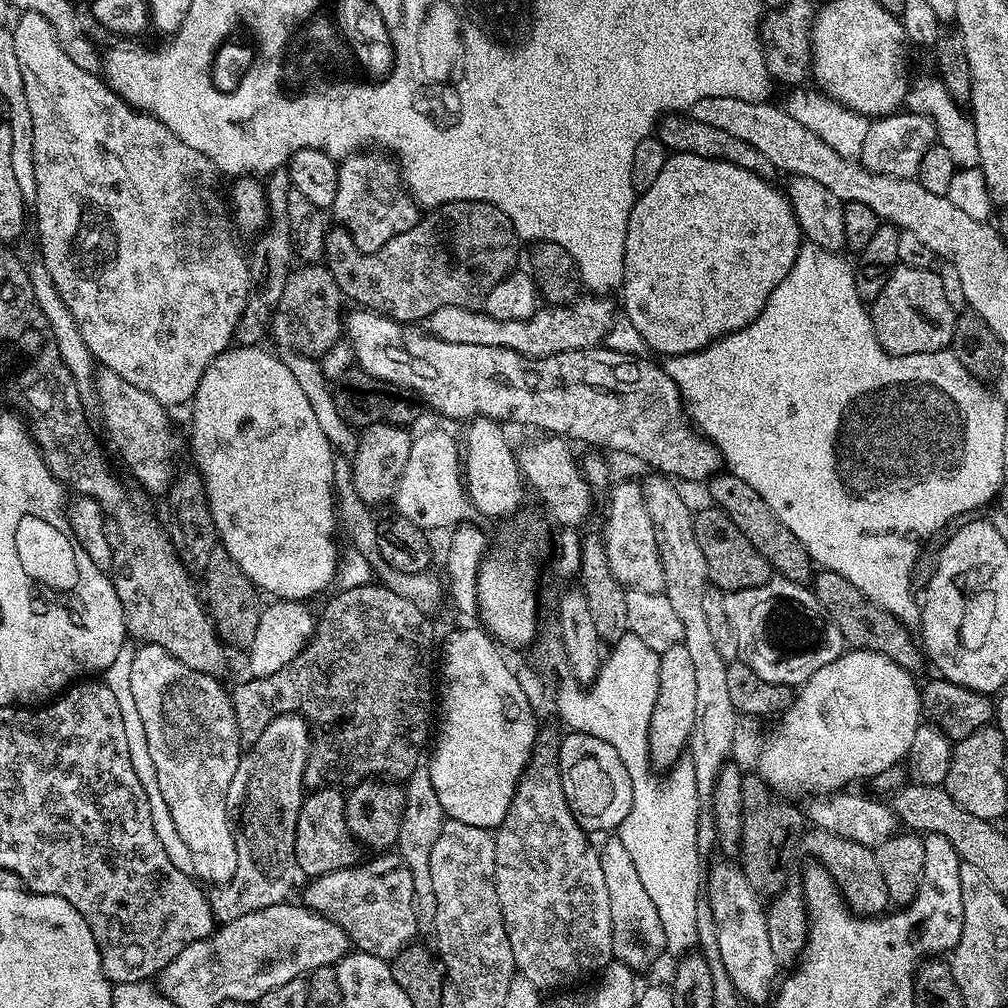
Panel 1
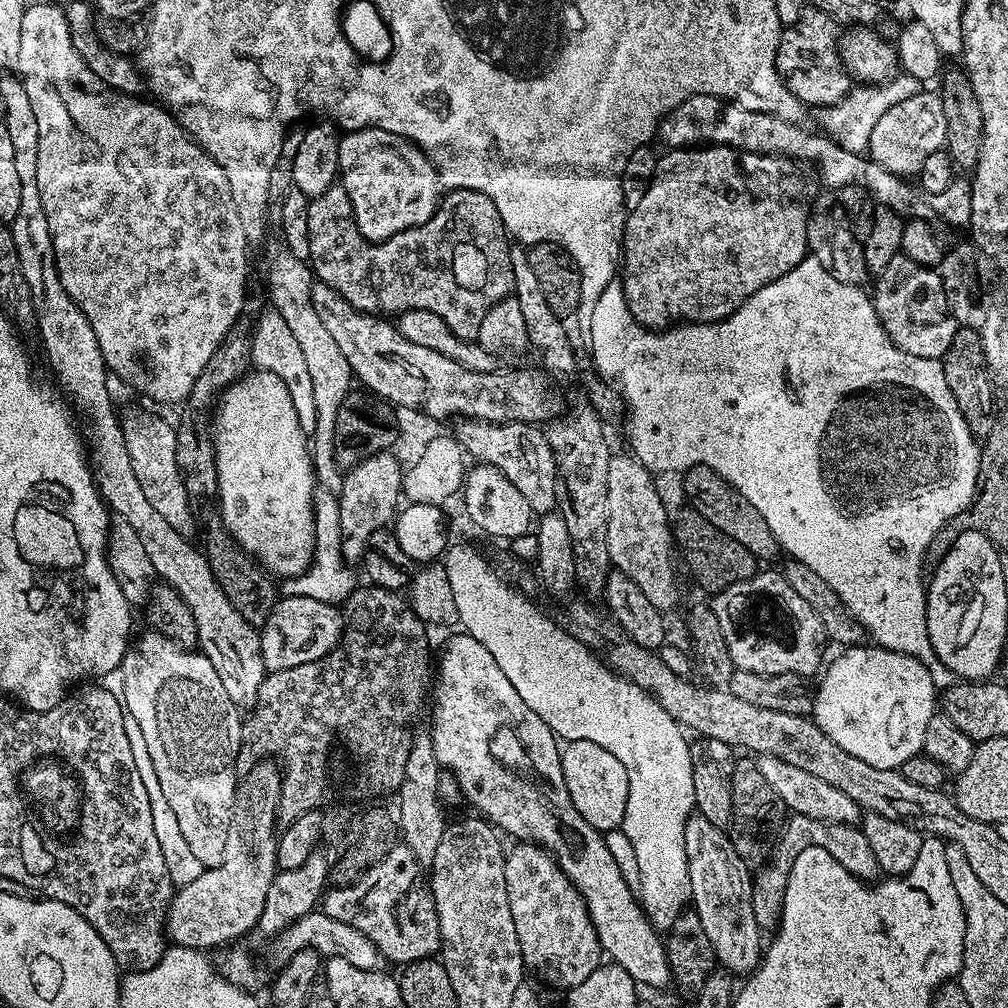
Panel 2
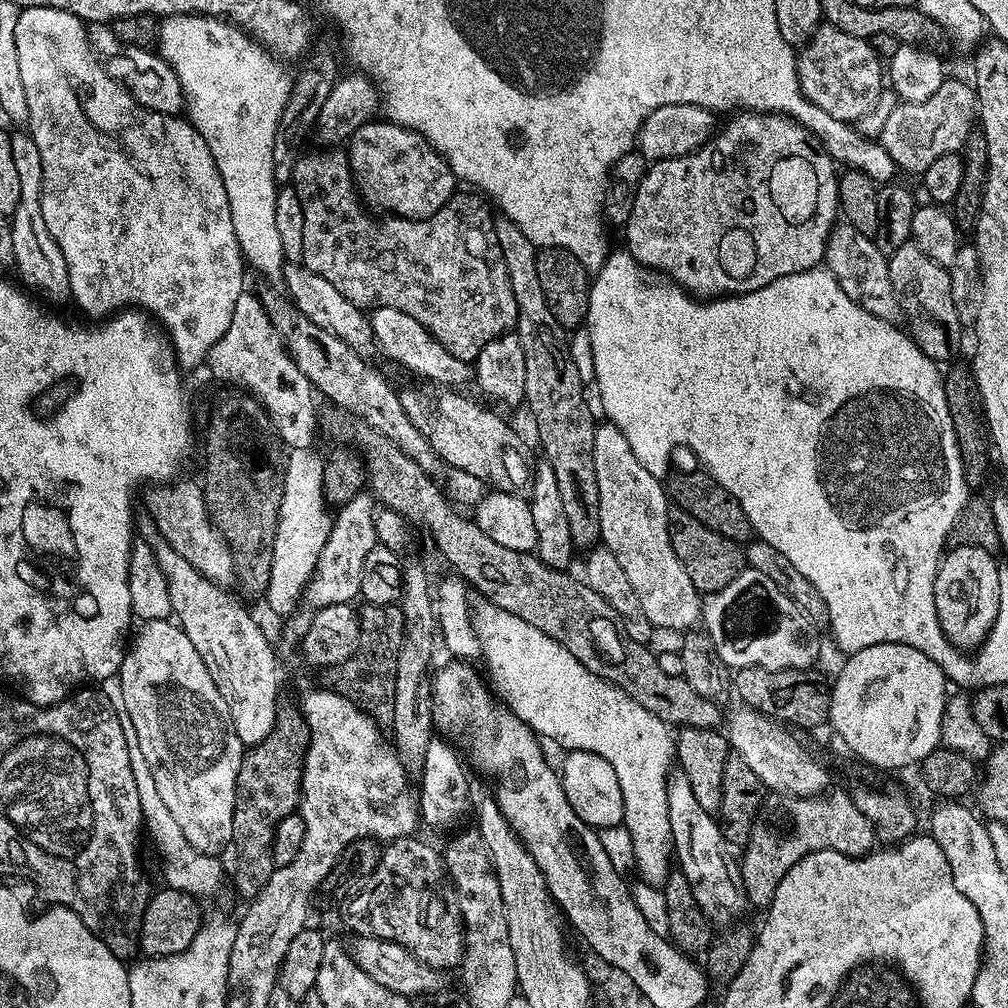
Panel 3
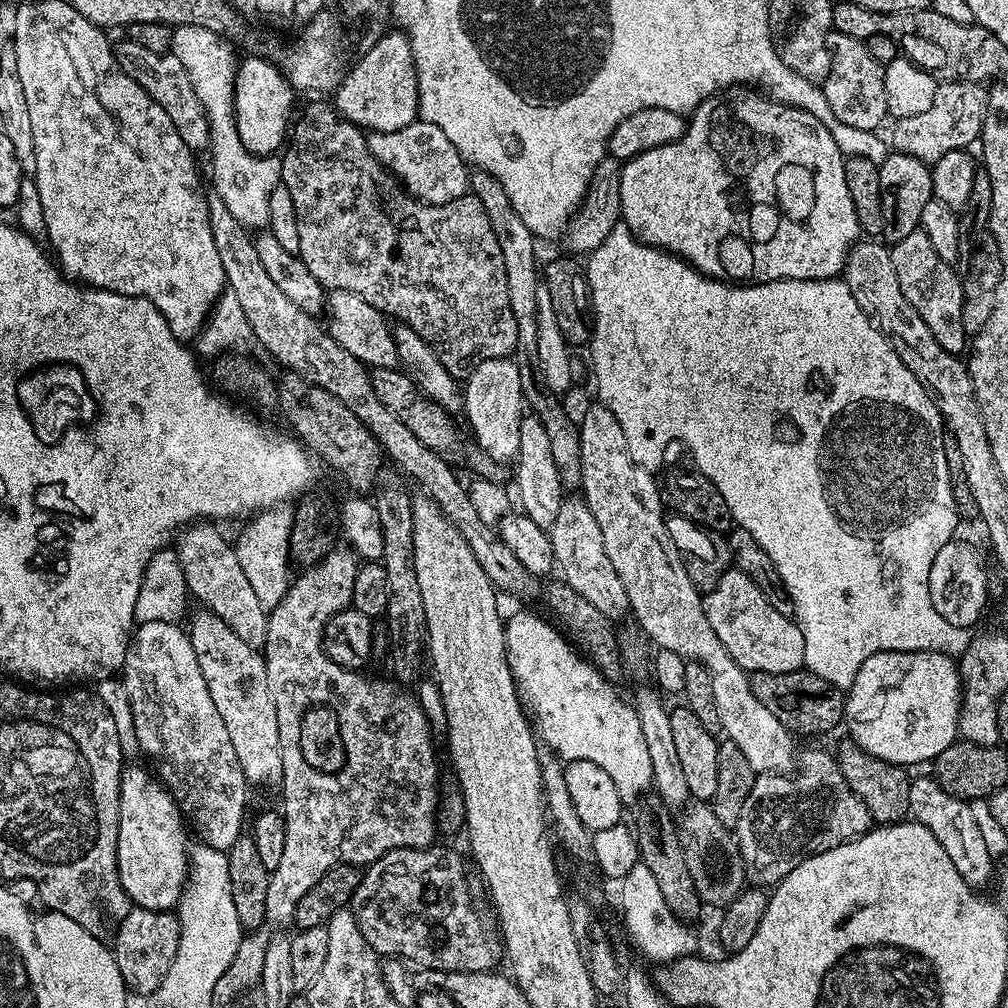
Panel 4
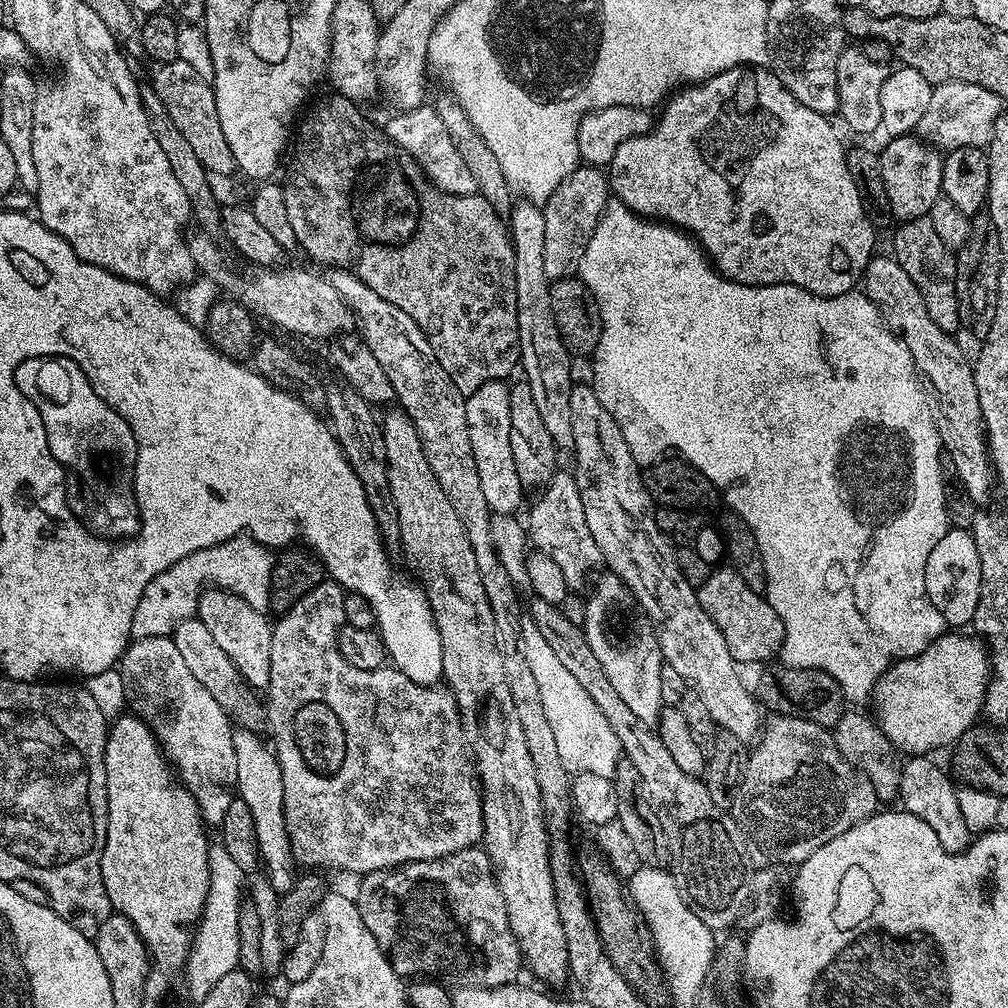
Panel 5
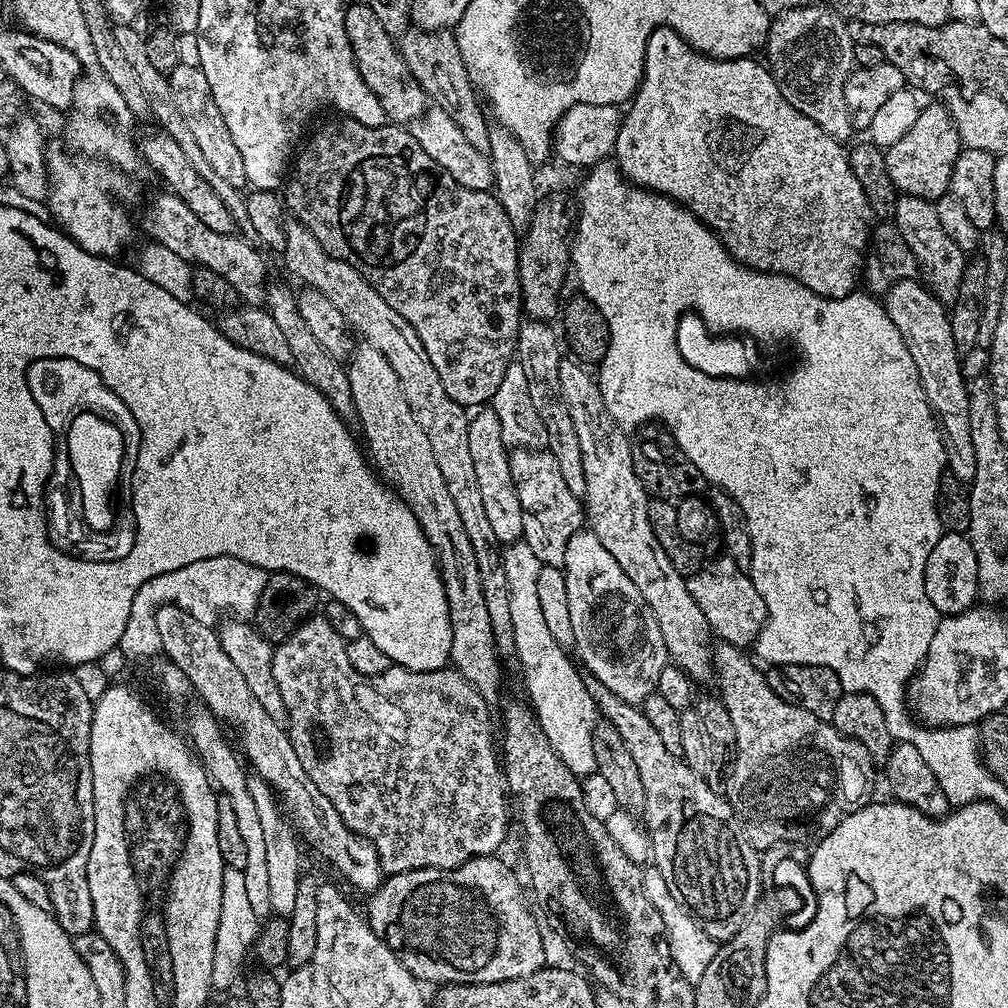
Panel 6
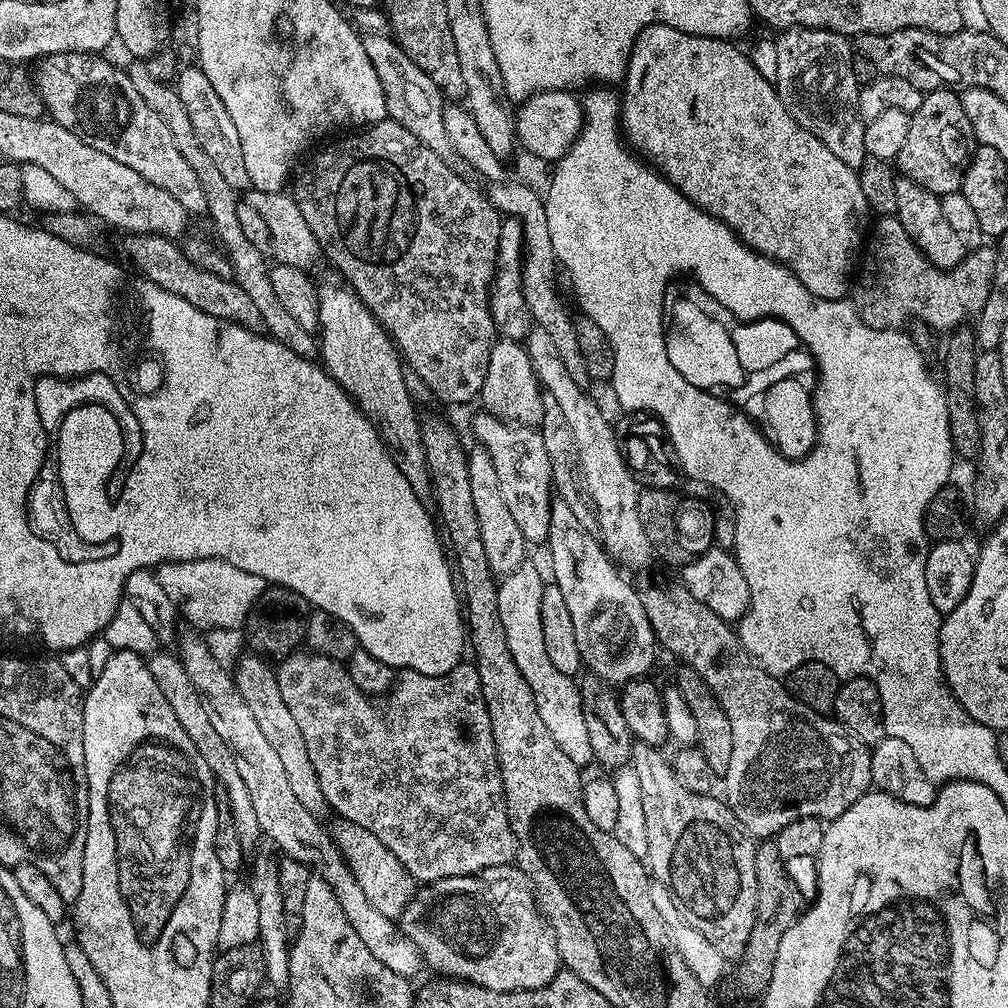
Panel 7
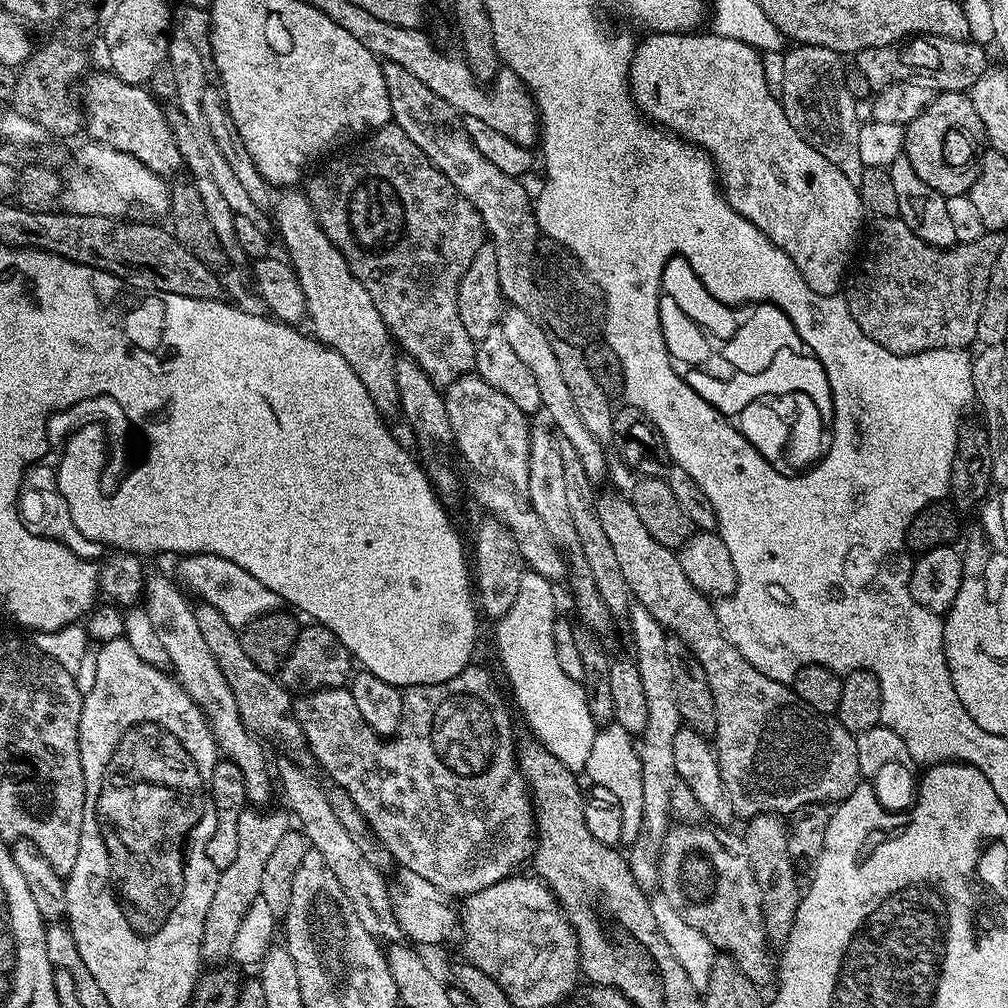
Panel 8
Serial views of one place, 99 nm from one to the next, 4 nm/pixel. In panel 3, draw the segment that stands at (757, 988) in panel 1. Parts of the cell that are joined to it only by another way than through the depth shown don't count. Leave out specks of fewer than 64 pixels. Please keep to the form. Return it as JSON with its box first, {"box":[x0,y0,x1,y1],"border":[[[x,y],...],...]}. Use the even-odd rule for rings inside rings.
{"box":[666,766,749,926],"border":[[[679,766],[673,767],[668,774],[666,786],[666,806],[670,814],[670,834],[674,860],[678,870],[690,882],[694,890],[694,899],[702,906],[702,914],[716,926],[731,926],[741,919],[744,908],[749,907],[744,888],[740,884],[740,866],[728,851],[730,845],[720,829],[717,817],[702,810],[698,798],[694,798],[694,789]]]}

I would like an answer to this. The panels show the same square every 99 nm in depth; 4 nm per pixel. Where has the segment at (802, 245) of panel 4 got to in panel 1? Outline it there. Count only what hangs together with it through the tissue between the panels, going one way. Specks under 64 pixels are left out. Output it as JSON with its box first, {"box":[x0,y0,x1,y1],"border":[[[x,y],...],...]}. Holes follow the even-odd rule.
{"box":[624,152,802,358],"border":[[[672,152],[667,162],[662,166],[662,174],[658,174],[657,180],[650,185],[650,190],[639,193],[636,197],[636,205],[632,207],[630,222],[626,230],[626,254],[624,255],[624,312],[627,323],[638,330],[638,334],[644,340],[645,349],[653,348],[661,352],[664,358],[669,356],[681,356],[702,350],[706,345],[720,340],[729,332],[736,332],[744,328],[766,306],[770,294],[790,274],[790,270],[796,261],[796,255],[802,247],[802,233],[796,215],[792,213],[792,203],[788,201],[783,191],[776,189],[777,185],[771,180],[763,180],[755,172],[747,172],[742,166],[734,166],[725,160],[711,160],[702,158],[698,154],[686,154],[685,152]]]}

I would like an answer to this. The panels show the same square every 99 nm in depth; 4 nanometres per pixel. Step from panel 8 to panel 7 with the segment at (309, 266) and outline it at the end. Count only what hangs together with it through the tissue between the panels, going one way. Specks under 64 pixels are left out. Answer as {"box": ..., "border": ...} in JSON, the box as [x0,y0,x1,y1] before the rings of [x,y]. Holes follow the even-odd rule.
{"box":[316,283,430,498],"border":[[[321,283],[316,297],[318,298],[318,318],[320,319],[318,329],[319,359],[322,361],[323,367],[327,368],[328,373],[344,387],[352,401],[364,412],[364,416],[376,425],[376,432],[384,439],[398,470],[402,470],[402,474],[406,474],[406,482],[410,482],[412,488],[422,498],[427,497],[430,492],[430,481],[422,450],[418,411],[416,412],[418,404],[412,399],[410,390],[406,390],[406,378],[404,377],[406,368],[392,337],[377,322],[374,313],[357,298],[356,293],[350,288],[342,284],[340,286]]]}

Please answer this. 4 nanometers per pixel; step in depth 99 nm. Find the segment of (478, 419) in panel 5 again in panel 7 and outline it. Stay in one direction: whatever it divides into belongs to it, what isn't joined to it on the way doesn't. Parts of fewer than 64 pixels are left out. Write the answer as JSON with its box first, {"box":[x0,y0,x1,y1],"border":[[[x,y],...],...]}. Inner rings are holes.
{"box":[468,450,526,578],"border":[[[483,450],[473,451],[468,458],[468,469],[470,470],[470,494],[474,497],[474,511],[478,513],[478,530],[482,530],[482,547],[486,549],[486,562],[490,562],[492,575],[503,578],[514,574],[526,562],[524,548],[526,541],[522,530],[518,530],[518,522],[510,515],[510,509],[502,499],[502,490],[498,486],[498,474],[494,471],[494,462],[490,462],[490,454]]]}

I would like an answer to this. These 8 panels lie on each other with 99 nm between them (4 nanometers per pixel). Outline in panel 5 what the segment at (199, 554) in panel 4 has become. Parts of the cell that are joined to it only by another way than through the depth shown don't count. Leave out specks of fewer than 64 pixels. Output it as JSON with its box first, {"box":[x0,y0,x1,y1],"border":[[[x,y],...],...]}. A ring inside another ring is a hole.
{"box":[196,587,272,690],"border":[[[209,587],[200,593],[200,601],[196,607],[196,616],[210,630],[210,634],[226,650],[226,658],[234,662],[234,666],[242,674],[242,678],[254,690],[267,689],[270,682],[270,638],[272,637],[271,619],[265,613],[254,610],[242,598],[222,588]]]}

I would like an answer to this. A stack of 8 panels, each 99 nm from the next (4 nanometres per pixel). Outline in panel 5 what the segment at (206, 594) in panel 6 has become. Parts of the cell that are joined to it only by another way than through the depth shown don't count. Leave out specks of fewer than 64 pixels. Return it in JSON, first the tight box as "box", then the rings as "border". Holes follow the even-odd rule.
{"box":[132,534,274,640],"border":[[[247,534],[218,542],[174,562],[170,570],[162,570],[162,574],[158,574],[158,578],[151,580],[146,590],[142,590],[142,598],[138,598],[138,607],[134,609],[132,636],[141,640],[147,636],[169,635],[177,624],[196,616],[200,593],[209,586],[233,592],[238,598],[254,606],[254,610],[267,613],[272,603],[270,590],[273,563],[274,556],[269,548]]]}

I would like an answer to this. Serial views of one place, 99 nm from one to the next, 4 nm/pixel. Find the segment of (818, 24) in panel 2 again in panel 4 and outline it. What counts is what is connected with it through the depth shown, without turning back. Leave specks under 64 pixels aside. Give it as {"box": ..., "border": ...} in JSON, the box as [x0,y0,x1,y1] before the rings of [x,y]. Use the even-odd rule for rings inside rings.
{"box":[822,31,889,131],"border":[[[837,31],[828,38],[828,51],[832,53],[832,65],[822,87],[830,110],[834,110],[835,116],[846,122],[846,126],[854,126],[854,130],[877,131],[881,127],[879,124],[889,119],[884,65],[874,60],[865,41],[843,36]]]}

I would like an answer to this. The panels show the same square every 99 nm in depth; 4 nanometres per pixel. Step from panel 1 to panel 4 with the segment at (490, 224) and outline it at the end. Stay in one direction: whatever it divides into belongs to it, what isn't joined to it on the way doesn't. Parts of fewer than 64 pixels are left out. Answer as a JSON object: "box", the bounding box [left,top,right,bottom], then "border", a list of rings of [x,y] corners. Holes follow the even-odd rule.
{"box":[278,98,518,378],"border":[[[320,98],[313,100],[316,100],[313,104],[305,106],[300,121],[298,116],[291,125],[286,147],[279,157],[281,160],[278,176],[279,183],[284,184],[286,190],[290,190],[290,199],[294,202],[294,214],[298,216],[298,255],[302,262],[306,262],[306,270],[310,270],[310,274],[314,274],[314,278],[318,278],[318,282],[324,285],[325,289],[341,288],[350,294],[358,294],[358,298],[370,302],[370,306],[374,306],[378,311],[387,313],[389,317],[397,316],[401,325],[415,330],[431,346],[451,376],[466,378],[483,360],[511,357],[516,352],[518,322],[514,318],[514,310],[510,310],[510,290],[506,290],[506,262],[502,262],[502,249],[498,247],[498,238],[494,238],[494,230],[490,230],[486,206],[482,206],[482,202],[478,202],[478,198],[471,194],[465,194],[445,204],[422,204],[419,200],[410,198],[400,181],[380,165],[374,154],[370,154],[365,129],[361,125],[350,123],[331,103],[323,104],[320,101],[323,99]]]}

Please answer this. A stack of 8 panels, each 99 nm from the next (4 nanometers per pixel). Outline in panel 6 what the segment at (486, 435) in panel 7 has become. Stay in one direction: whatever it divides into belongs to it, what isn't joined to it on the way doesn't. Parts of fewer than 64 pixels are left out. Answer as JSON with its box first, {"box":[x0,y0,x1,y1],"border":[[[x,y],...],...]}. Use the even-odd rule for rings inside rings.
{"box":[509,448,586,565],"border":[[[525,448],[515,449],[509,455],[510,474],[518,490],[518,502],[522,506],[523,539],[538,554],[541,565],[563,565],[570,538],[581,531],[586,513],[579,497],[570,494],[566,481],[554,462],[554,454],[547,450],[535,452]]]}

